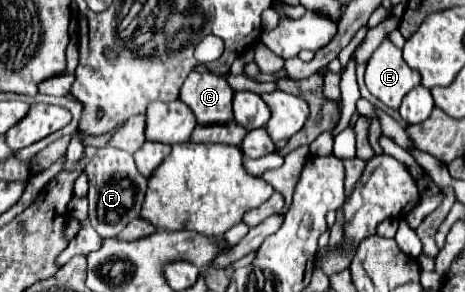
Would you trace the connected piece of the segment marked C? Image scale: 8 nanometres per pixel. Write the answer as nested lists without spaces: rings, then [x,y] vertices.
[[[191,71],[181,87],[179,99],[193,111],[199,125],[217,125],[233,119],[233,89],[225,77]]]

